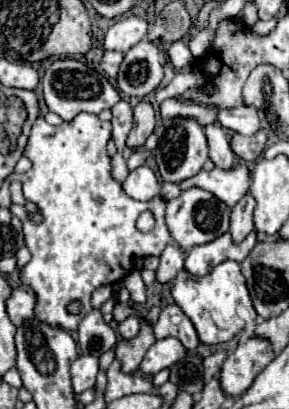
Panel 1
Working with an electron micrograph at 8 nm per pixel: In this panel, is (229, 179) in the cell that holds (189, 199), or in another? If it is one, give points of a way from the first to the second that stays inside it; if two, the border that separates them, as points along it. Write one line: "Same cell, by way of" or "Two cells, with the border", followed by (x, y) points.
Two cells, with the border (183, 191), (193, 187), (203, 188), (214, 194), (216, 198), (222, 200), (231, 209)

